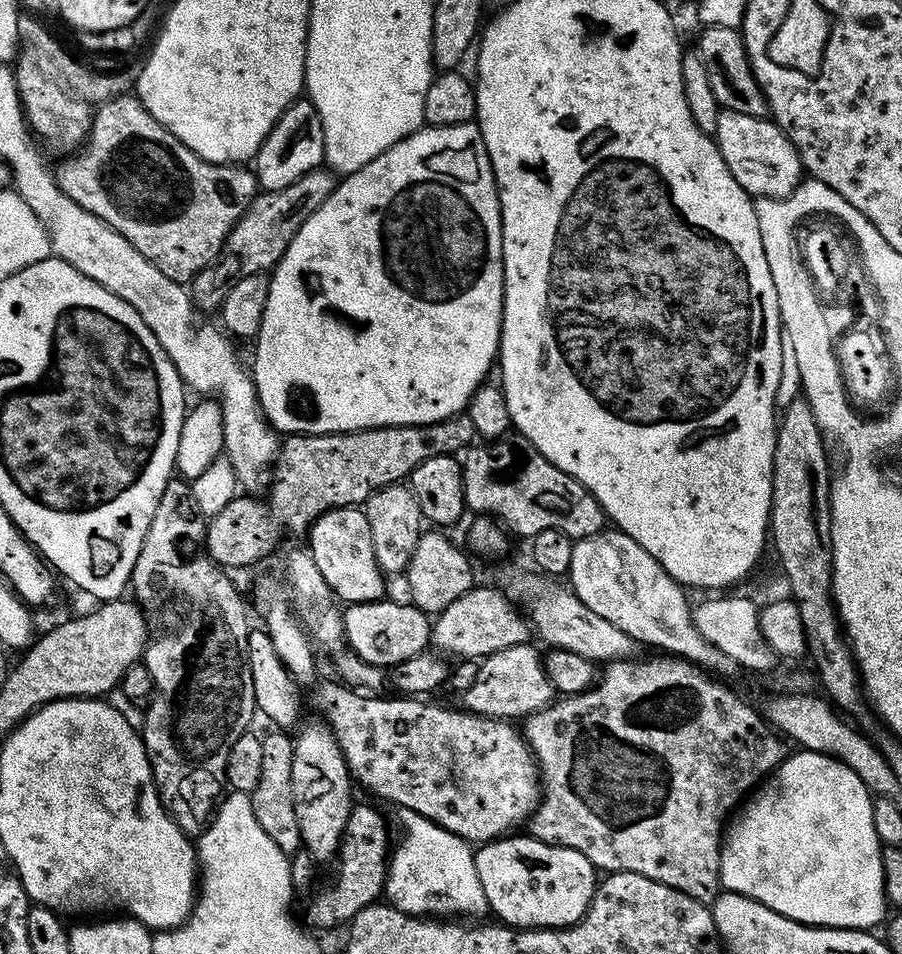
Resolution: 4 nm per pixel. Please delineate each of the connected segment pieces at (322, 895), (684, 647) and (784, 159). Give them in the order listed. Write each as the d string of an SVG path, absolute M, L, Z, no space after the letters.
M357 803L346 822L344 836L340 839L338 859L335 861L336 877L320 893L317 891L308 904L308 920L313 924L311 927L332 928L343 920L344 923L351 922L358 910L377 903L385 891L389 857L388 828L384 825L383 814L368 804Z
M605 530L575 541L574 558L570 558L566 580L572 583L568 583L571 591L586 607L624 631L637 645L649 644L656 648L652 650L689 660L713 673L721 672L716 673L721 677L738 672L734 658L728 658L718 646L706 642L706 638L698 634L698 626L692 617L693 605L688 605L689 593L625 532Z
M721 111L714 139L726 166L730 166L730 174L734 174L736 181L753 198L769 196L776 200L780 196L789 196L805 175L798 150L771 119Z

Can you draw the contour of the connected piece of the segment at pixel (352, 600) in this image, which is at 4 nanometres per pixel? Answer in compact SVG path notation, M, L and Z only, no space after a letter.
M363 507L335 508L321 514L306 533L306 548L333 596L345 605L379 600L385 595L386 573L374 558L374 538Z

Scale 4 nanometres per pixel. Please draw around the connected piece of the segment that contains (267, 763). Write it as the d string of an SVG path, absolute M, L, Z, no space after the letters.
M271 730L262 736L262 774L258 777L258 786L250 794L254 818L258 818L258 826L270 834L274 846L286 854L301 851L298 818L294 814L294 786L290 786L290 766L294 746L293 737L284 730Z

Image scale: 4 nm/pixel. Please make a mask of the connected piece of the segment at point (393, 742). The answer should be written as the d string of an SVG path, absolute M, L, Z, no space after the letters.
M335 679L324 680L316 688L316 708L321 712L323 723L331 728L336 736L338 746L342 750L344 760L348 764L348 771L355 783L360 784L368 792L381 796L396 804L397 809L409 808L418 814L432 820L438 827L458 835L464 840L475 842L477 845L487 844L489 840L501 839L513 831L515 824L523 825L536 810L542 795L540 773L535 756L532 755L528 741L524 739L521 729L515 728L515 723L491 716L480 716L477 712L469 712L463 707L447 708L444 704L427 704L424 698L396 698L398 700L383 700L380 694L365 694L351 686L347 686Z

